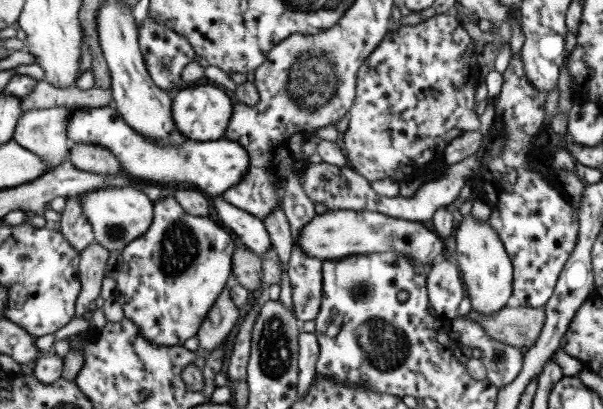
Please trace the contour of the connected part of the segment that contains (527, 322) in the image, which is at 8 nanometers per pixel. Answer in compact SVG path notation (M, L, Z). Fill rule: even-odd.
M504 307L496 314L481 314L472 310L464 315L479 322L482 328L498 342L519 348L530 348L538 340L545 323L543 307Z

